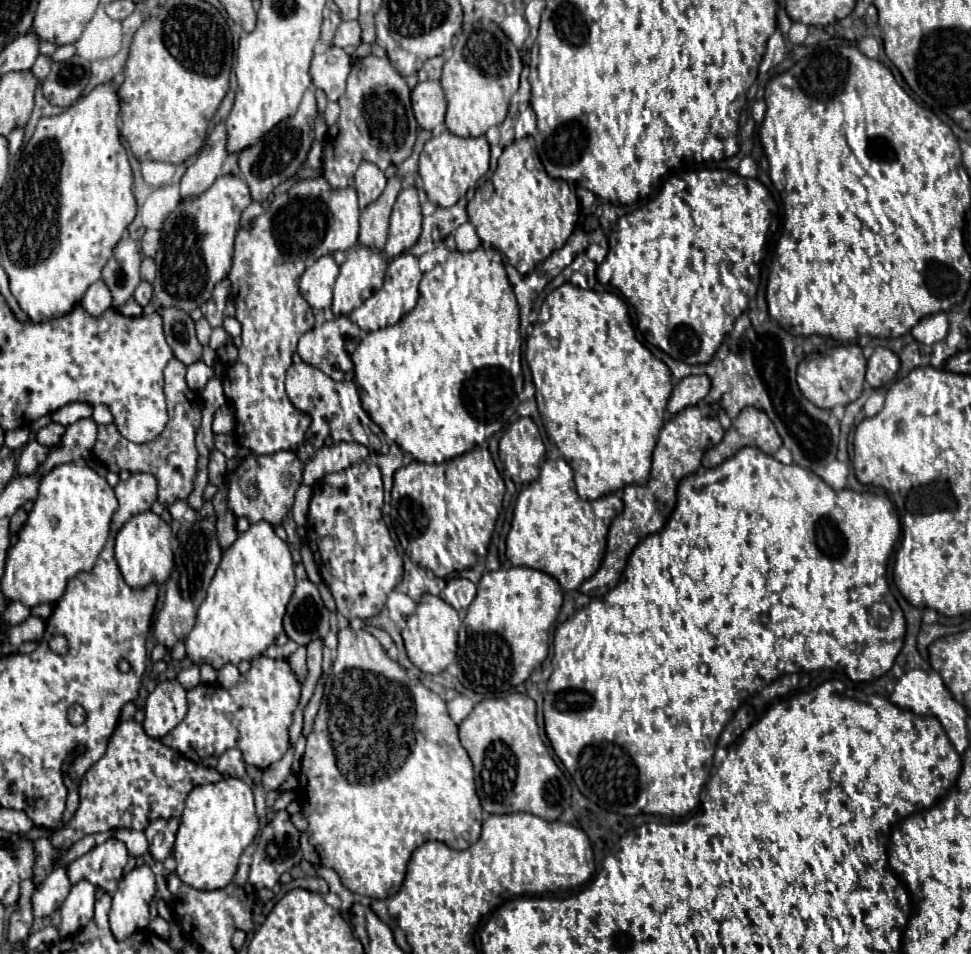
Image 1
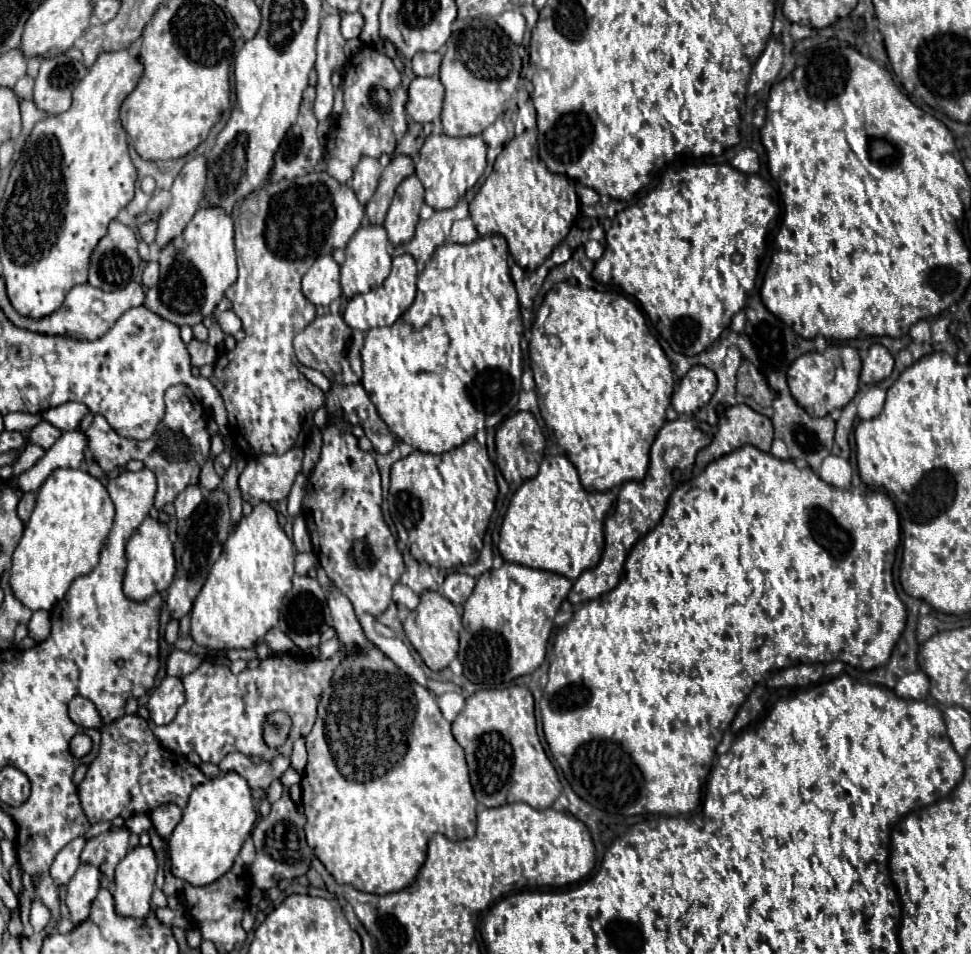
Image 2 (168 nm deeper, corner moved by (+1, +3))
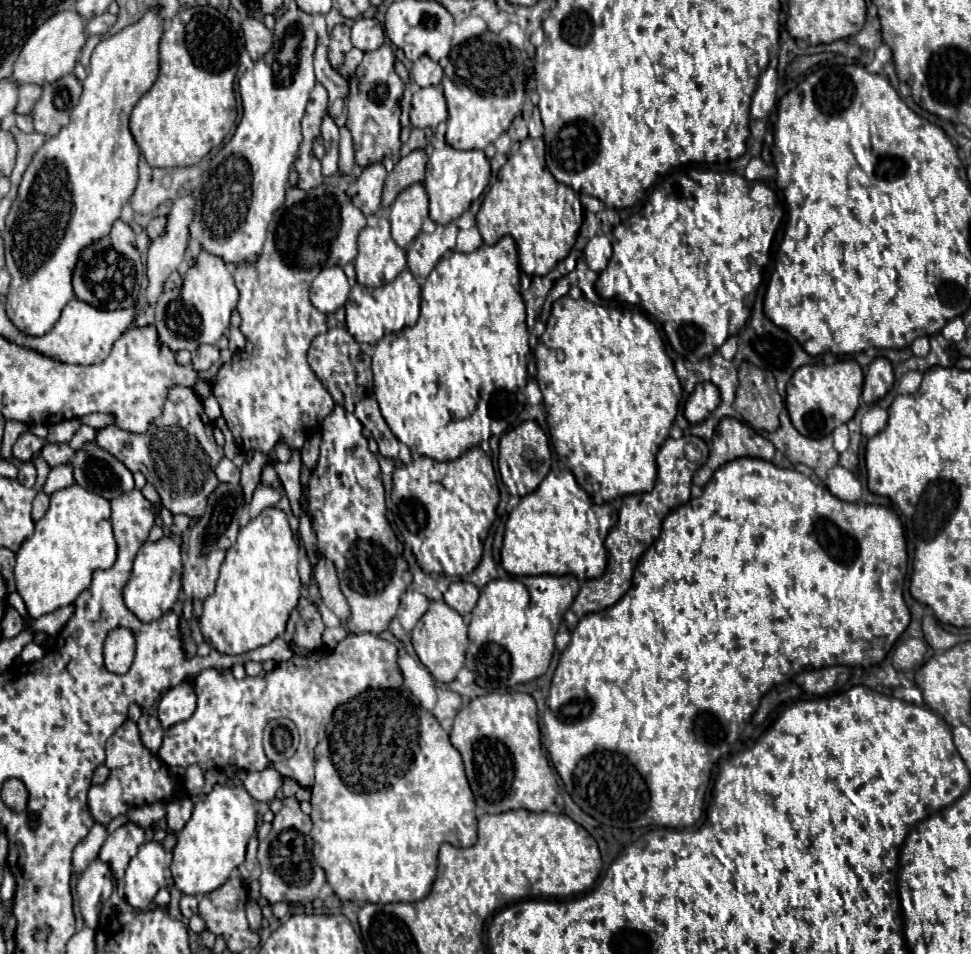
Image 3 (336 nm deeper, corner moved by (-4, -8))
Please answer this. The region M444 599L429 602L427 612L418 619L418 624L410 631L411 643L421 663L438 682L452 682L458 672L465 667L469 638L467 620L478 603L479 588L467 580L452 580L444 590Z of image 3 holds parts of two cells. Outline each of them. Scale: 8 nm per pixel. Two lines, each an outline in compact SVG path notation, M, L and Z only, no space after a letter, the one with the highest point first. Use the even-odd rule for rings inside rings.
M452 580L444 590L444 602L464 618L470 616L478 603L479 588L467 580Z
M444 599L429 602L427 612L418 619L418 624L410 631L411 643L421 663L428 668L430 674L438 682L452 682L458 672L465 667L469 638L467 620L456 610L450 608Z

